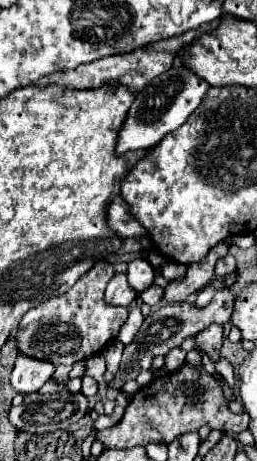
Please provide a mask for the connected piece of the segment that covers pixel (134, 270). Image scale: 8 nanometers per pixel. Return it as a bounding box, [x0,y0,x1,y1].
[127,259,155,293]

